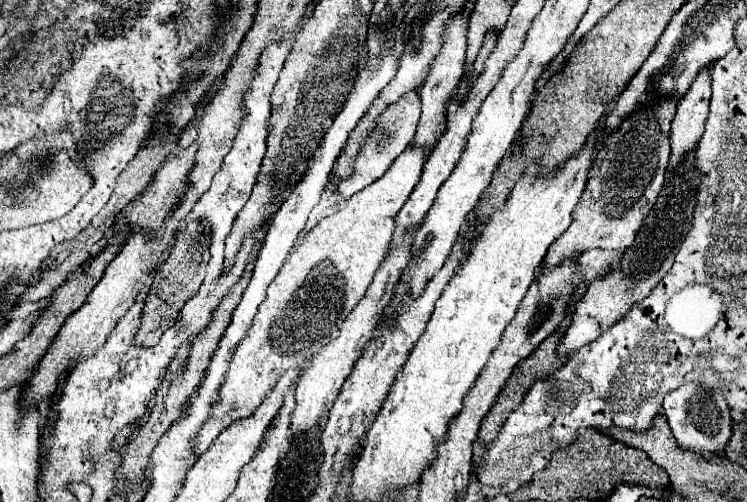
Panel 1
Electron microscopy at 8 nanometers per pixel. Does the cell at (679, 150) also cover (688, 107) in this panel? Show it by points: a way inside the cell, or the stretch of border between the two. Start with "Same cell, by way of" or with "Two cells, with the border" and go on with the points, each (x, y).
Same cell, by way of (681, 128)

